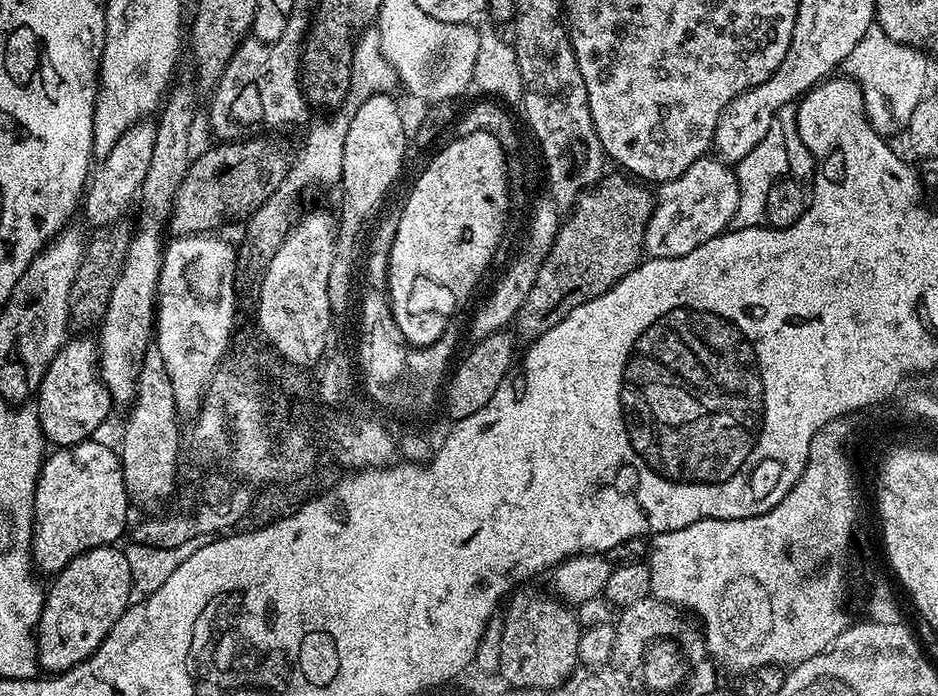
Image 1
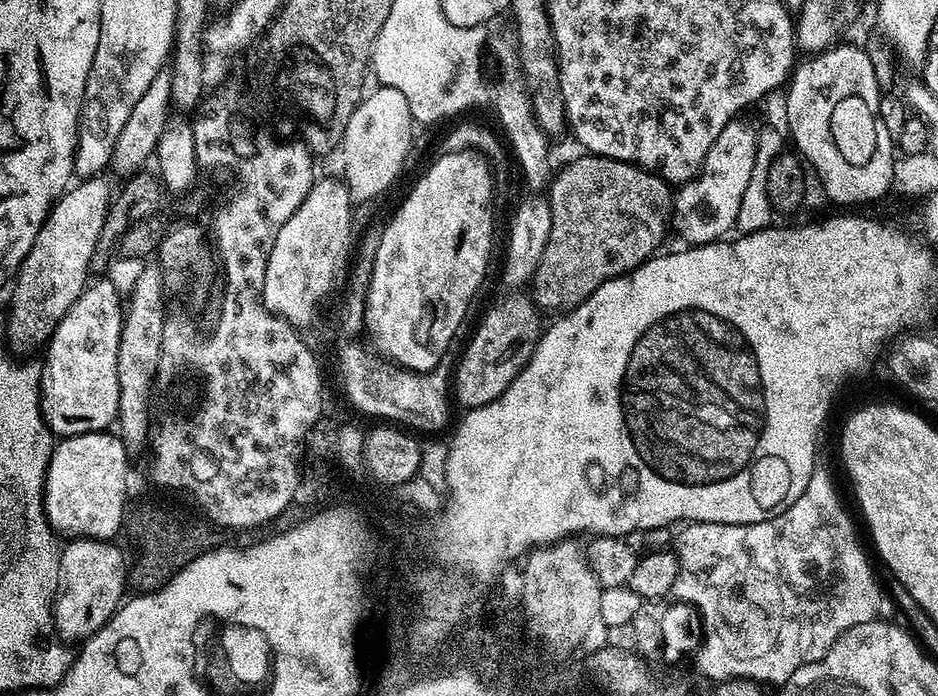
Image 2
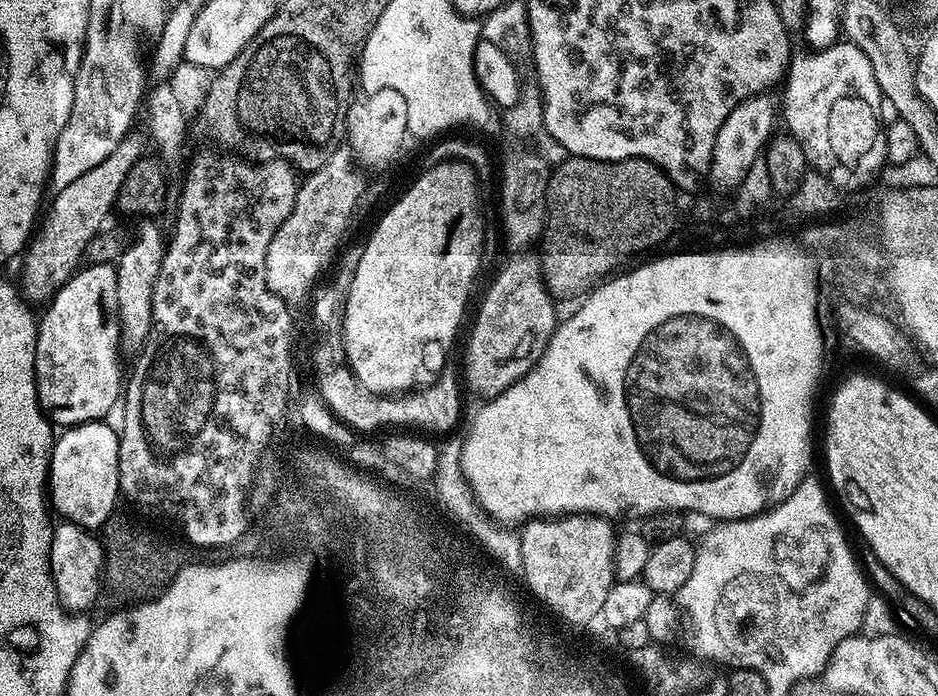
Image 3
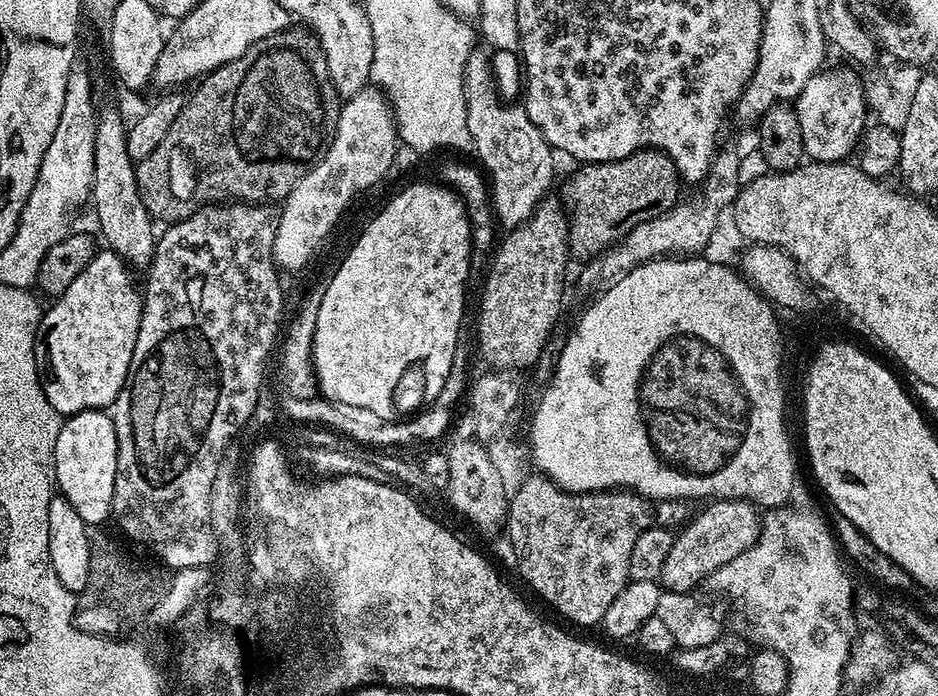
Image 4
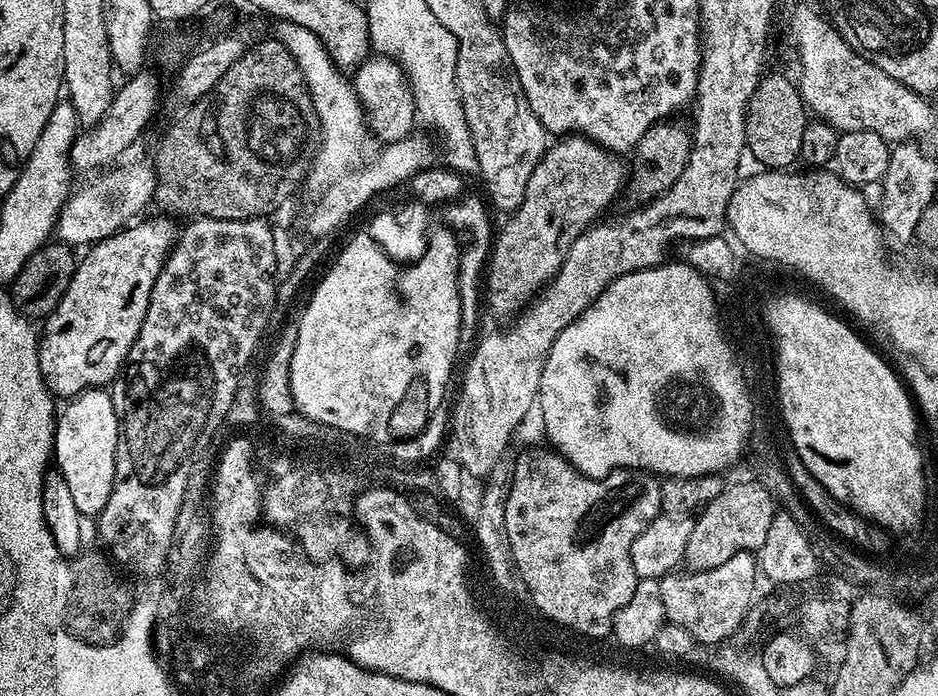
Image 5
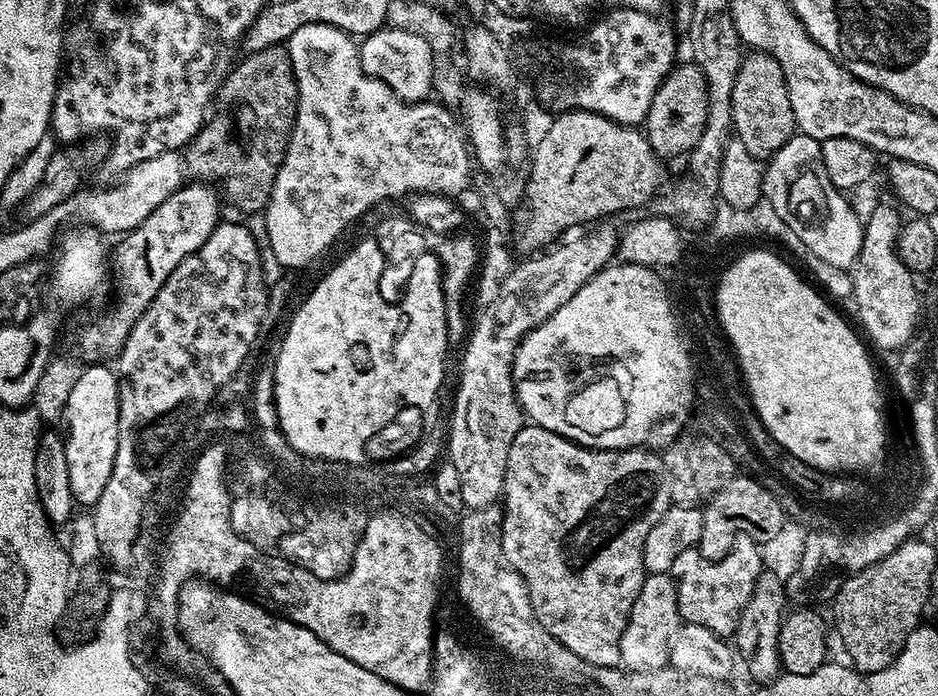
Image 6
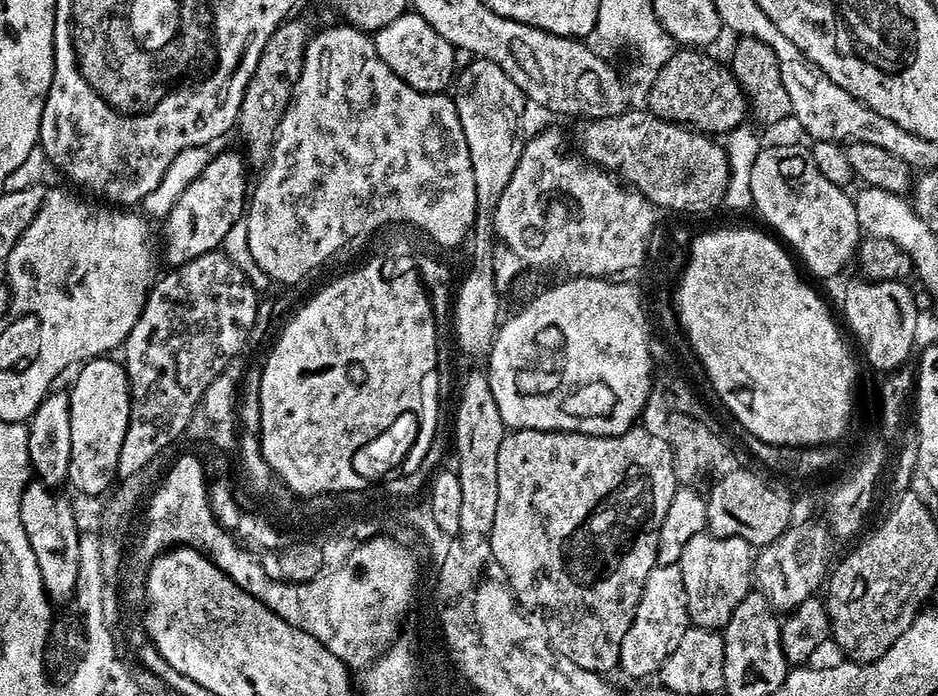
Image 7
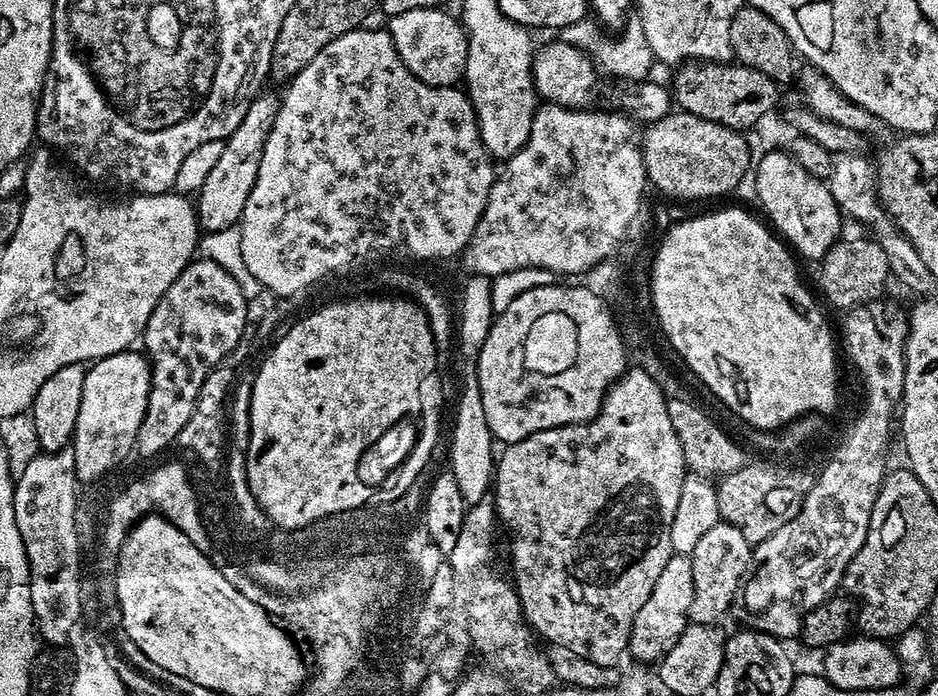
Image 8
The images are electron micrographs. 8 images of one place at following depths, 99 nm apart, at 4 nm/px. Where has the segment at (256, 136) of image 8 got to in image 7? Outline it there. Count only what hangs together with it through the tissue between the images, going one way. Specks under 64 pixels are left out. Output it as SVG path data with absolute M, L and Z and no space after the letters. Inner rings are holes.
M217 151L206 170L202 170L202 174L198 174L186 190L182 190L182 198L178 198L168 215L163 217L163 263L165 260L168 266L179 266L207 252L217 251L223 245L226 234L230 234L230 226L245 215L246 197L250 192L249 169L245 157L237 152Z

